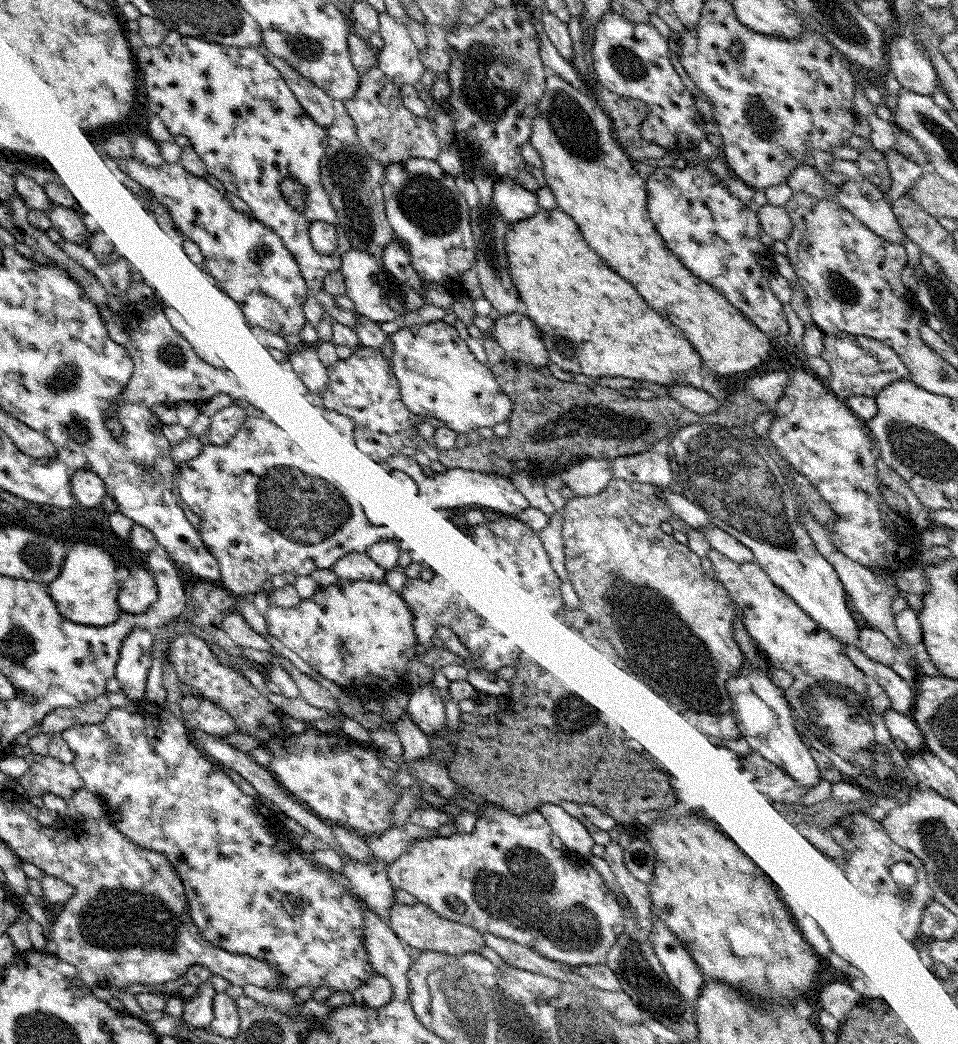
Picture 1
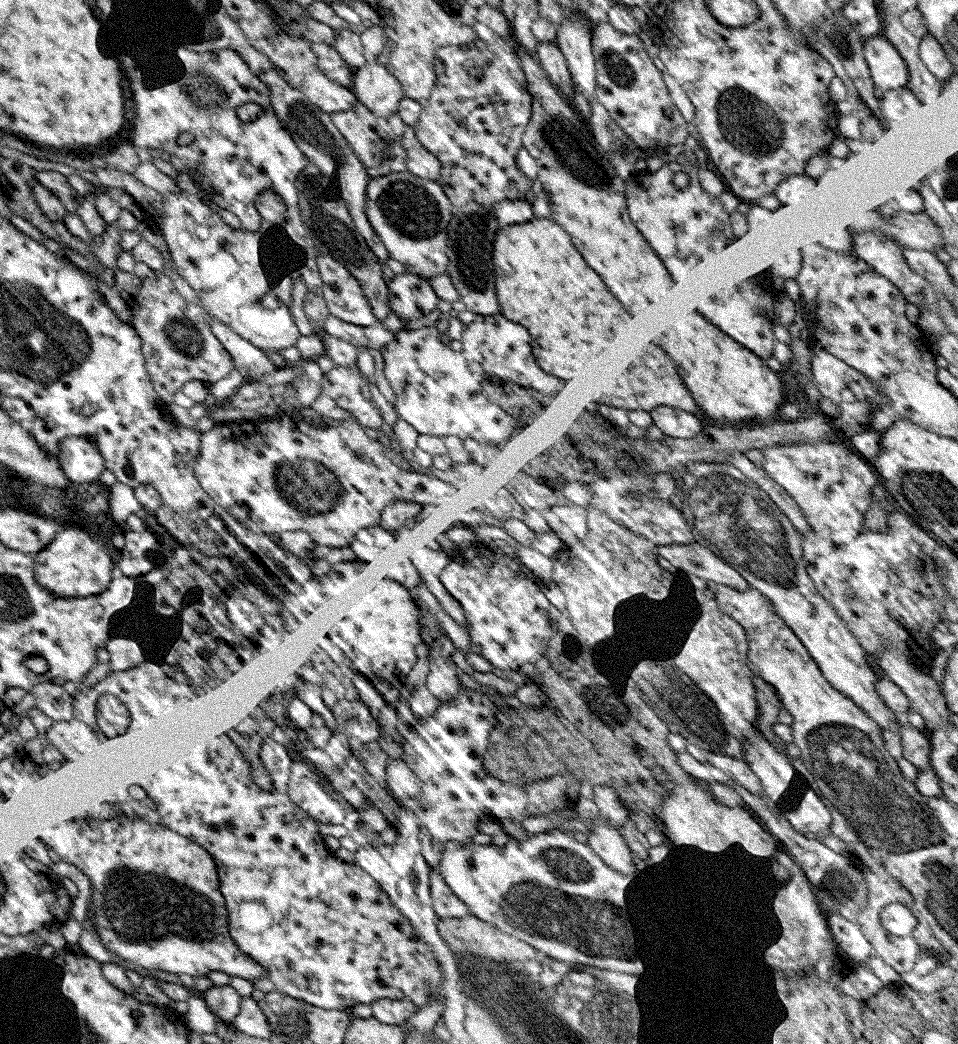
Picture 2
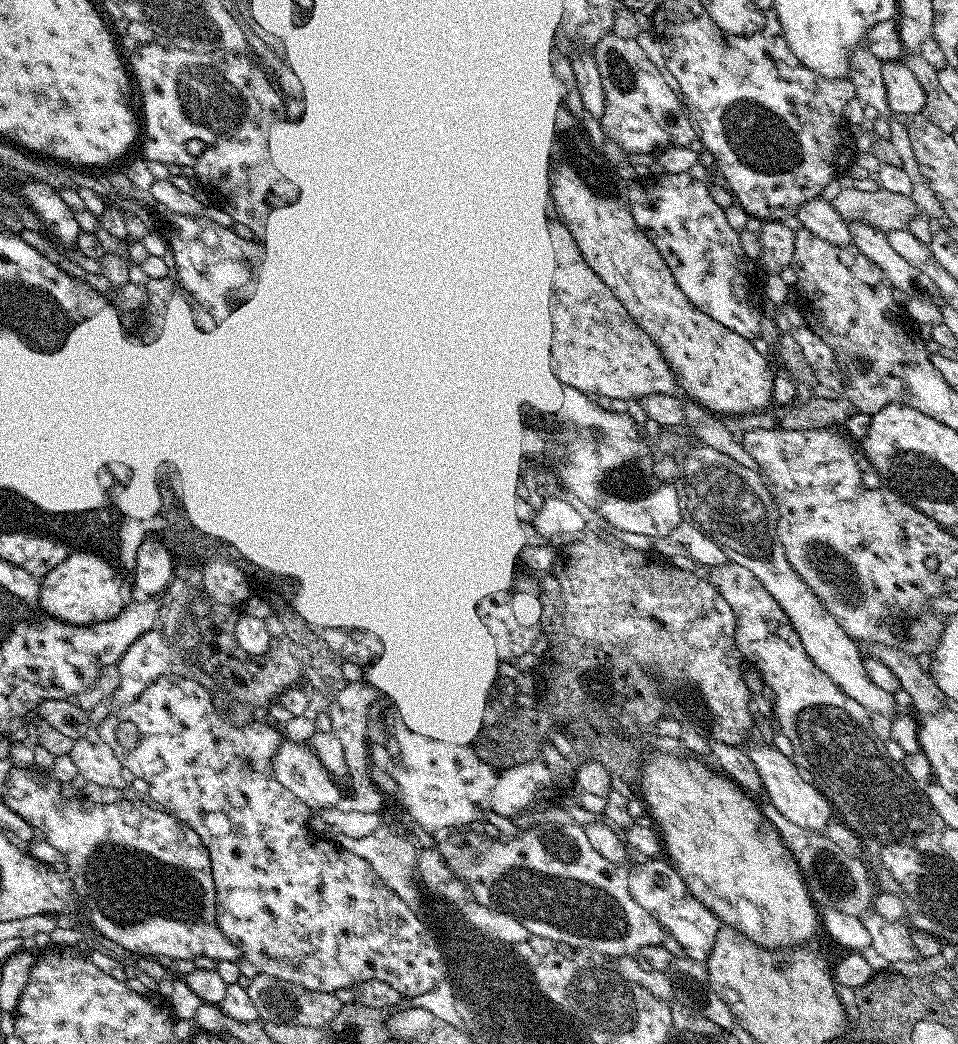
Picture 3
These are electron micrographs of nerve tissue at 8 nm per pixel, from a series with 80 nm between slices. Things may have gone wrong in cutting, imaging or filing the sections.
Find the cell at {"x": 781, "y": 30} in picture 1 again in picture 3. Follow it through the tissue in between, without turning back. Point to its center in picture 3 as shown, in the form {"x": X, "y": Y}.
{"x": 729, "y": 7}

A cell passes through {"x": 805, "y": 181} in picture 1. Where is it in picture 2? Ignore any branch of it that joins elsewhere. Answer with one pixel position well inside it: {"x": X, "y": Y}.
{"x": 799, "y": 192}

